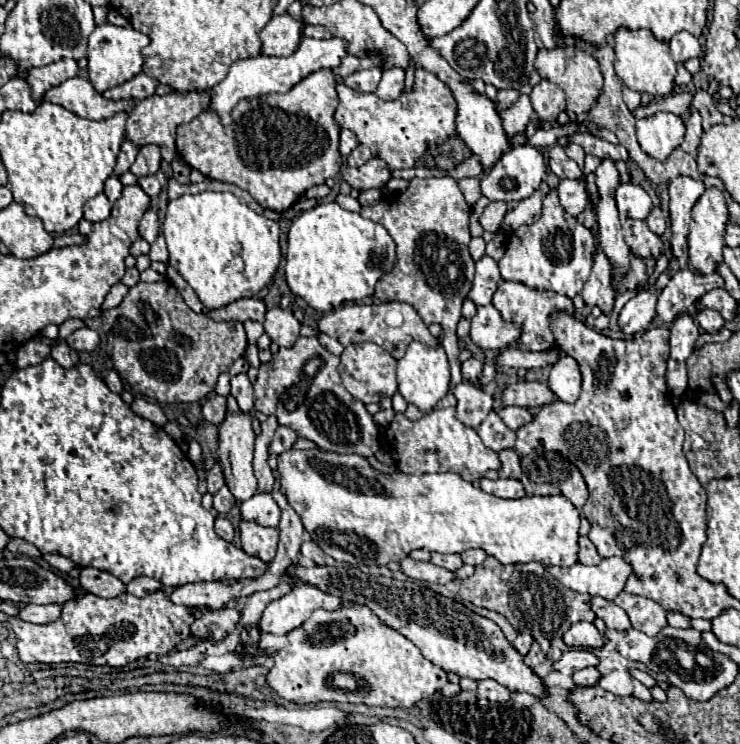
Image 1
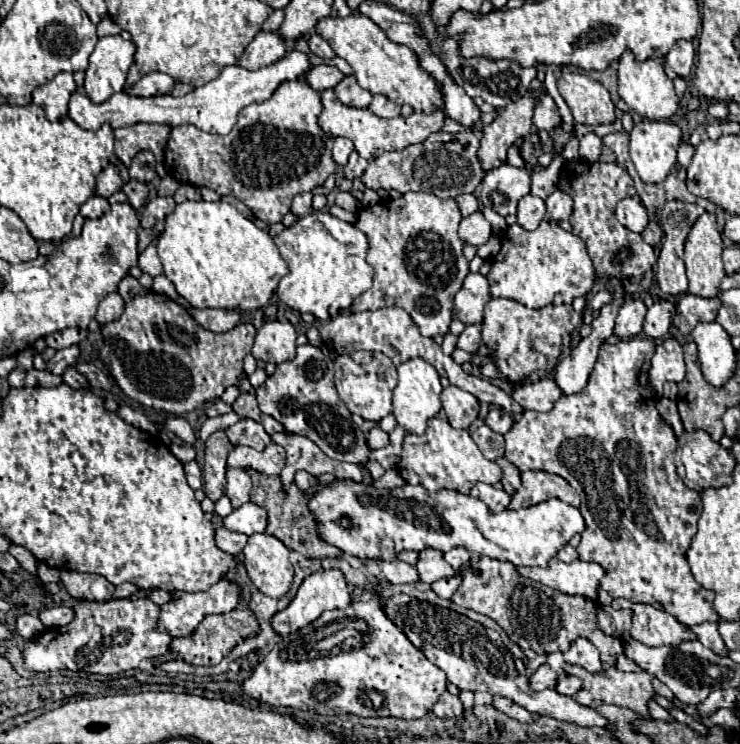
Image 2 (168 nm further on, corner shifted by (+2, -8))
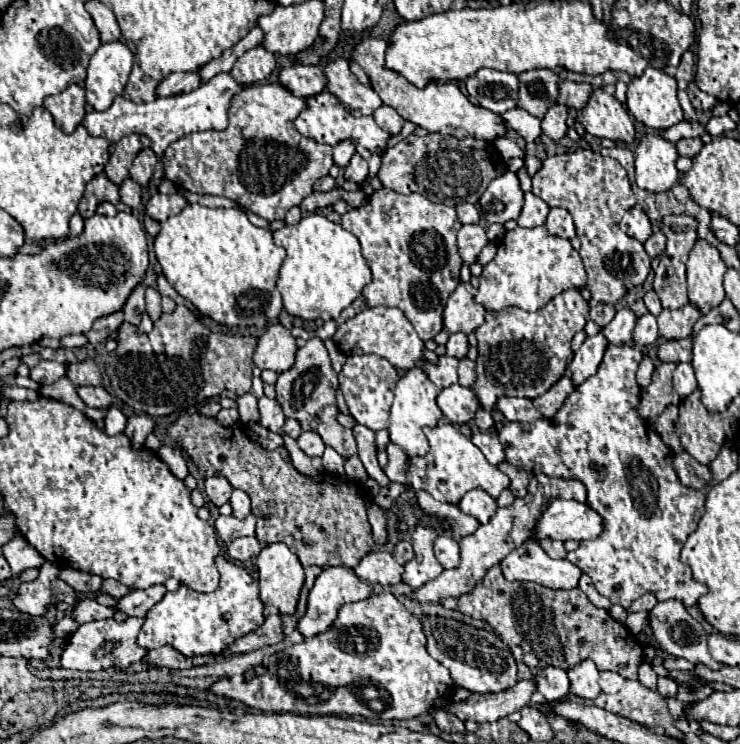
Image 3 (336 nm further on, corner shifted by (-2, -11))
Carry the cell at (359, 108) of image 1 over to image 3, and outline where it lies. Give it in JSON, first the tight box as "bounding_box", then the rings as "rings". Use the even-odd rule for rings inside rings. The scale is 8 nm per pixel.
{"bounding_box":[294,90,390,160],"rings":[[[326,90],[320,92],[320,94],[316,94],[316,96],[306,98],[306,104],[308,104],[308,108],[306,108],[306,110],[296,118],[296,122],[294,122],[294,126],[296,126],[296,130],[298,130],[300,134],[310,136],[310,138],[314,138],[314,140],[318,140],[318,142],[324,142],[324,144],[330,144],[330,146],[336,146],[336,144],[342,142],[342,140],[350,140],[350,142],[354,142],[356,152],[358,152],[364,160],[368,160],[372,154],[384,156],[384,152],[386,152],[386,148],[388,148],[390,134],[388,134],[386,130],[382,130],[372,116],[360,116],[360,118],[352,116],[350,112],[346,112],[346,110],[342,108],[340,100],[338,100],[334,94],[326,92]]]}

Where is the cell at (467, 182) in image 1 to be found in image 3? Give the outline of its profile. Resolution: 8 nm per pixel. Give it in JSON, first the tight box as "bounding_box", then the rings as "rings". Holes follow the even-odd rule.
{"bounding_box":[456,204,480,224],"rings":[[[458,204],[456,212],[458,212],[458,218],[462,224],[472,224],[472,222],[480,220],[479,210],[476,210],[474,204]]]}

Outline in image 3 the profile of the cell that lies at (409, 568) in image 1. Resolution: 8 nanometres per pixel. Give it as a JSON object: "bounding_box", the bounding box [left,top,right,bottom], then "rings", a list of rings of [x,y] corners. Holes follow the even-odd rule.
{"bounding_box":[354,552,402,586],"rings":[[[370,552],[366,554],[354,572],[368,580],[370,584],[396,586],[402,582],[402,566],[388,552]]]}

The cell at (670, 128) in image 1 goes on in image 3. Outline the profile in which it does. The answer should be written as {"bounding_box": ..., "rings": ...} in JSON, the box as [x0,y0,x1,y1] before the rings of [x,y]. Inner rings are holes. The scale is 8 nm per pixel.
{"bounding_box":[636,132,678,192],"rings":[[[646,132],[636,146],[636,184],[648,192],[666,192],[678,182],[678,150],[660,134]]]}

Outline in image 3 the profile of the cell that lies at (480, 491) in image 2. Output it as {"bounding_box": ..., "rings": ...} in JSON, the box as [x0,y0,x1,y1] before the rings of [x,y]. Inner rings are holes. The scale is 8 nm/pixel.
{"bounding_box":[458,488,498,524],"rings":[[[476,488],[476,490],[470,490],[460,500],[458,508],[464,514],[474,516],[480,524],[488,524],[490,518],[494,516],[494,512],[498,510],[498,504],[496,504],[496,498],[492,498],[488,492],[482,492],[482,488]]]}

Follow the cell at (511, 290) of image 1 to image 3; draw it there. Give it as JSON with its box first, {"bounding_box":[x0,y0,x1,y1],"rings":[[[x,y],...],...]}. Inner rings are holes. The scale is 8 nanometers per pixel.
{"bounding_box":[472,290,588,410],"rings":[[[568,290],[538,312],[526,312],[514,306],[500,312],[486,312],[486,322],[476,328],[478,380],[472,386],[480,404],[494,410],[498,396],[522,396],[532,400],[544,394],[564,374],[568,358],[572,358],[572,336],[584,330],[588,310],[588,302],[580,292]]]}

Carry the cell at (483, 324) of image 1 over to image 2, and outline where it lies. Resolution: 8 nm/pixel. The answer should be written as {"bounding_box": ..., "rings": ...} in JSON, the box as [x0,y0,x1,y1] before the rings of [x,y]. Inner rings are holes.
{"bounding_box":[456,325,482,353],"rings":[[[468,325],[468,327],[458,335],[456,347],[458,347],[458,349],[464,349],[464,351],[470,351],[470,353],[476,353],[476,351],[482,347],[480,325]]]}

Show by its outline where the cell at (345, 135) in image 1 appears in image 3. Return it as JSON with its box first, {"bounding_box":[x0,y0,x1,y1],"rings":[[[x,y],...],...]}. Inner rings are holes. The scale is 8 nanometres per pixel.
{"bounding_box":[334,140,356,168],"rings":[[[344,140],[344,142],[340,142],[340,144],[334,146],[334,162],[340,168],[346,168],[348,162],[350,162],[350,158],[354,156],[354,152],[356,152],[354,150],[354,144],[350,140]]]}

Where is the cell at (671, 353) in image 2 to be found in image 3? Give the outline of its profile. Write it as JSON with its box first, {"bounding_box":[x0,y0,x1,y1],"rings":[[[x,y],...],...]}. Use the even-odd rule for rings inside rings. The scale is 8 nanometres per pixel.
{"bounding_box":[672,364,696,398],"rings":[[[678,364],[676,370],[674,370],[674,376],[672,376],[672,382],[674,382],[674,388],[676,392],[686,398],[688,394],[692,394],[696,390],[696,378],[694,378],[694,370],[690,364]]]}

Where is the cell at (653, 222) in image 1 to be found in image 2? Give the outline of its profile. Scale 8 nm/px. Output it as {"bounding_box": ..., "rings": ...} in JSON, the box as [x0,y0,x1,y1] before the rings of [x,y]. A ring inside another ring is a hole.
{"bounding_box":[642,223,662,247],"rings":[[[650,223],[642,233],[642,239],[648,243],[648,245],[652,245],[652,247],[656,247],[660,241],[662,241],[662,229],[660,229],[660,225],[658,223]]]}

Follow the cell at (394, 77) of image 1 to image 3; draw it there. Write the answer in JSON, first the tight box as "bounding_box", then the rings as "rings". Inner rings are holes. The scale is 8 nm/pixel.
{"bounding_box":[374,104,404,134],"rings":[[[382,104],[376,112],[374,112],[374,120],[380,128],[384,128],[386,132],[390,134],[398,134],[402,130],[402,124],[404,124],[404,118],[390,106]]]}

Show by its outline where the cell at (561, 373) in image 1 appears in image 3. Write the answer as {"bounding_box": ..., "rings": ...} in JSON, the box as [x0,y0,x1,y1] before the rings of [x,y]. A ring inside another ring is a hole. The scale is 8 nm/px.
{"bounding_box":[570,330,608,386],"rings":[[[600,330],[596,336],[586,338],[584,344],[574,352],[574,358],[570,362],[570,372],[572,372],[572,380],[574,386],[582,384],[584,380],[588,380],[590,376],[594,376],[594,372],[598,370],[604,350],[608,346],[608,340],[604,336],[604,332]]]}

